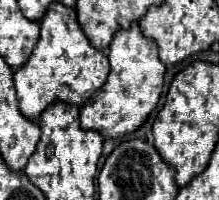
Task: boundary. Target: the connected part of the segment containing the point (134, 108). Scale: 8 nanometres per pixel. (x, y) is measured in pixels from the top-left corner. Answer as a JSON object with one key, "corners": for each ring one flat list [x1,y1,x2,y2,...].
{"corners":[[132,23,128,29,118,31,106,55,110,61,110,75,104,87,98,89,80,109,80,125,86,131,98,131,104,139,120,139,140,129,150,117,150,113,156,109,162,93,166,67,158,63,158,47,142,39,138,23]]}

